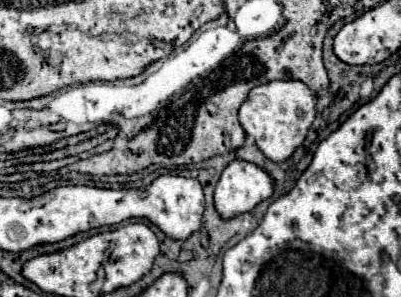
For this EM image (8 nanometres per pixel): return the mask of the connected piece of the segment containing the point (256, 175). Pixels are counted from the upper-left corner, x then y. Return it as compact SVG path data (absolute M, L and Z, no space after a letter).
M234 160L224 168L214 188L214 208L220 218L228 220L250 212L256 204L270 196L272 178L252 162Z

